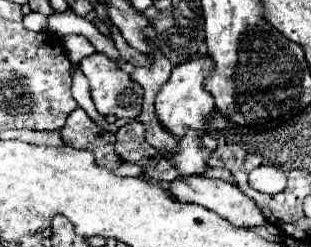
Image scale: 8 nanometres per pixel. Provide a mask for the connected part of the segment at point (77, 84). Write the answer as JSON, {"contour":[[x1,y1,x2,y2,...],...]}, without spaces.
{"contour":[[80,68,75,69,72,74,71,93,78,106,83,108,96,124,111,134,115,134,119,130,117,124,108,124,104,116,97,112,90,95,89,81]]}

